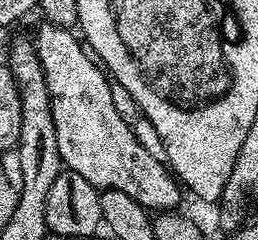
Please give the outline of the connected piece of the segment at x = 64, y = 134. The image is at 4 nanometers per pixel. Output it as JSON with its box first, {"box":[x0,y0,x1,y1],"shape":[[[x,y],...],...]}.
{"box":[32,22,184,214],"shape":[[[45,22],[39,25],[38,33],[33,33],[32,39],[48,86],[52,122],[56,122],[56,146],[60,146],[60,158],[63,165],[69,171],[88,178],[88,182],[92,182],[94,188],[124,190],[124,194],[136,198],[136,202],[140,202],[140,206],[144,206],[151,213],[157,214],[177,209],[182,196],[184,197],[179,181],[155,153],[144,150],[144,146],[140,146],[132,125],[120,118],[112,103],[111,81],[107,73],[96,63],[95,57],[87,51],[83,41],[71,29]]]}

